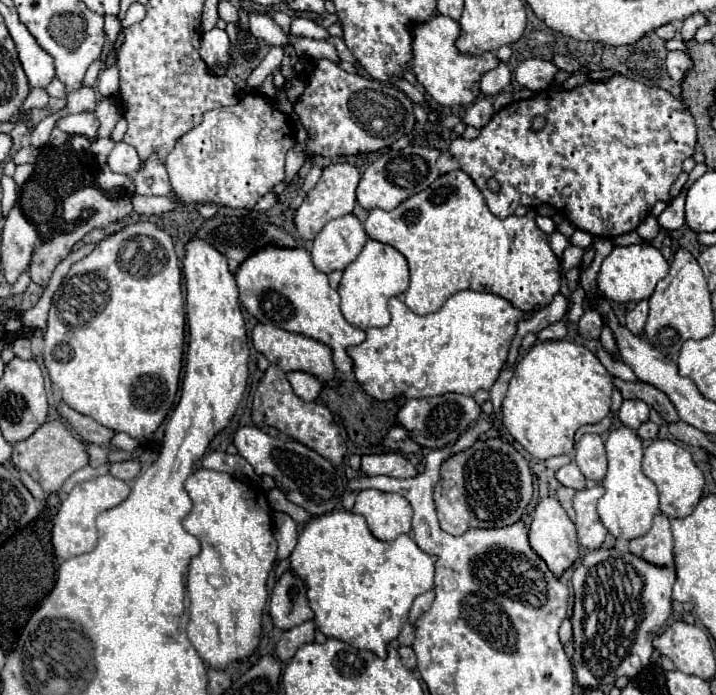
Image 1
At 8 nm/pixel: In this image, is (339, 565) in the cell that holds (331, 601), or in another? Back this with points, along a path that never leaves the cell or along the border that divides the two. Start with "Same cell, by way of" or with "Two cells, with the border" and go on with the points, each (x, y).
Same cell, by way of (334, 583)

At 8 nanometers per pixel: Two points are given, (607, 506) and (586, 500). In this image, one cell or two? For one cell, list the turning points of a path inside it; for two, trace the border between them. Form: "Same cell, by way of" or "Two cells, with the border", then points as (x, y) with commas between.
Two cells, with the border (602, 483), (605, 493), (598, 501), (597, 512), (602, 525), (604, 525), (609, 533), (609, 537)

